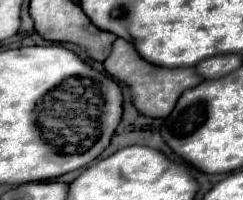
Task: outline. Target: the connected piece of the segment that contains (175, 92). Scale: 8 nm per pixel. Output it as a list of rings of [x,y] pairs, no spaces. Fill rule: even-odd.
[[[116,38],[116,42],[112,44],[112,52],[110,56],[104,60],[104,68],[108,70],[108,74],[112,74],[112,78],[126,82],[132,88],[132,98],[134,98],[134,106],[152,118],[166,118],[178,98],[182,96],[184,90],[198,86],[204,78],[196,72],[196,68],[160,68],[160,66],[152,66],[150,62],[146,62],[136,48],[132,46],[132,42],[124,40],[124,38]]]

